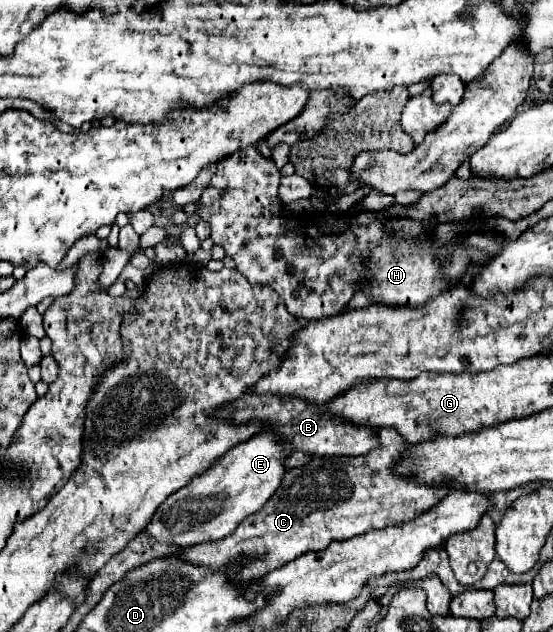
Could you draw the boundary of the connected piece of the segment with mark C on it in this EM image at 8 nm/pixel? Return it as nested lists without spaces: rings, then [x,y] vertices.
[[[379,428],[377,438],[379,448],[363,456],[313,458],[313,462],[305,466],[287,470],[269,502],[259,512],[245,518],[233,534],[215,542],[183,548],[179,558],[211,570],[227,568],[233,584],[243,584],[263,578],[267,572],[309,550],[325,550],[333,540],[411,522],[453,490],[451,484],[425,484],[399,472],[401,458],[411,444],[397,430]]]

